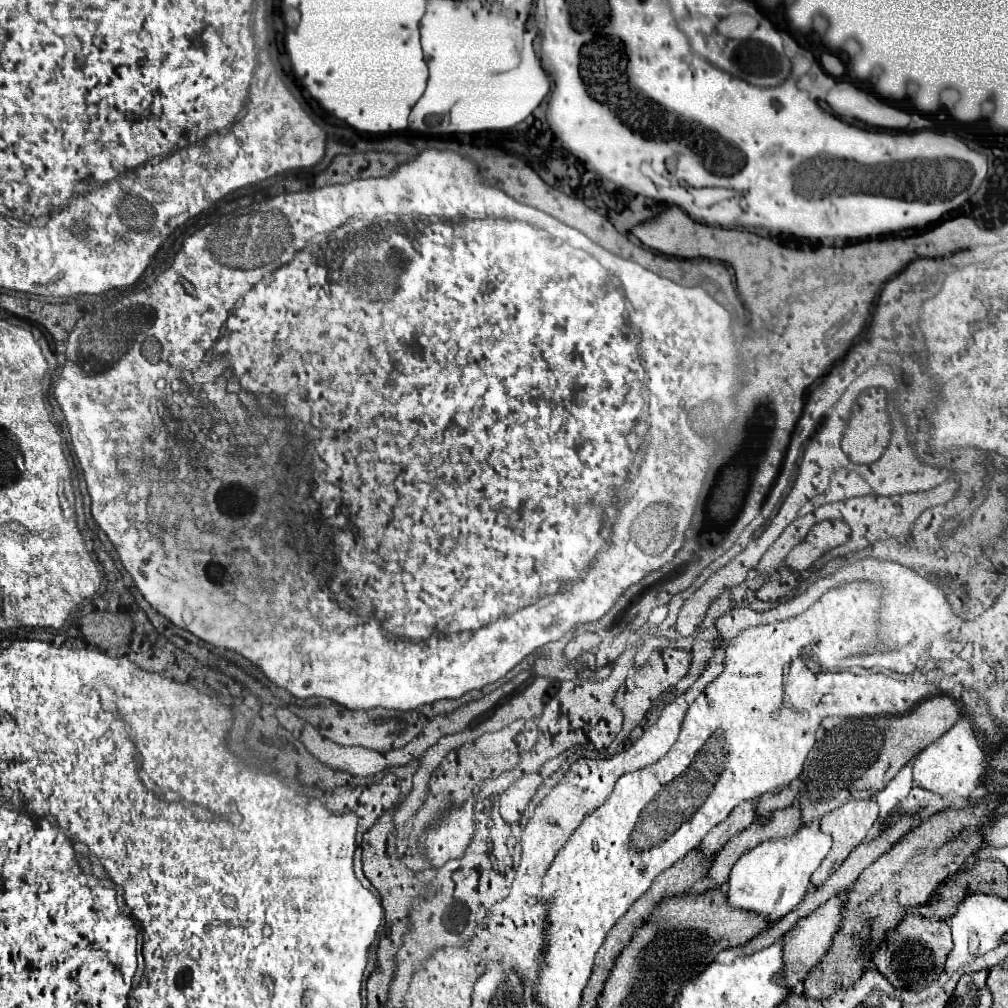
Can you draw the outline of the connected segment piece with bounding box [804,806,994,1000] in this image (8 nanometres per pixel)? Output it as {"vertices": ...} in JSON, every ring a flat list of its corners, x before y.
{"vertices":[[974,806,966,810,946,810,934,814,910,830,872,866,868,866,848,892,842,930,834,936,832,948,804,980,804,996,826,1000,840,988,848,988,854,984,854,980,860,980,864,968,872,962,874,950,886,942,888,932,898,928,900,920,904,920,910,910,924,906,928,896,932,896,936,890,936,884,940,884,944,876,958,872,966,858,982,848,978,828,992,820,992,812,992,806]]}

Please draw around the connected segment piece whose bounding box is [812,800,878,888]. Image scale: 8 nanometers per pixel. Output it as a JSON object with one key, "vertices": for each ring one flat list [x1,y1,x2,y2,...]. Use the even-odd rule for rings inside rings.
{"vertices":[[854,800,854,802,846,802,842,808,826,814,820,822,820,830,824,834,832,836,832,848,828,852,828,856,824,858,824,862,820,864,820,868,812,874,812,886,818,888,820,884,824,884,824,880,828,880,828,876,832,876,832,872,836,872,836,868,844,862,844,858,850,856,850,852,864,840,864,836,868,836,868,830,874,826,878,818,878,806,874,800]]}

